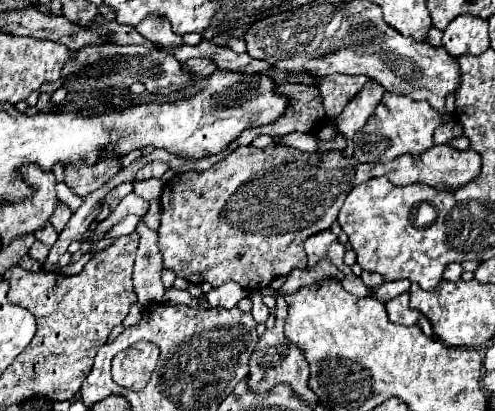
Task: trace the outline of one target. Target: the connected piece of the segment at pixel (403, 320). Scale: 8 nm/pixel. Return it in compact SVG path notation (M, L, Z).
M402 293L402 295L398 295L398 297L394 297L394 299L384 303L386 313L388 313L392 323L398 323L398 325L416 325L416 321L420 319L420 311L410 309L408 301L410 301L410 295Z

